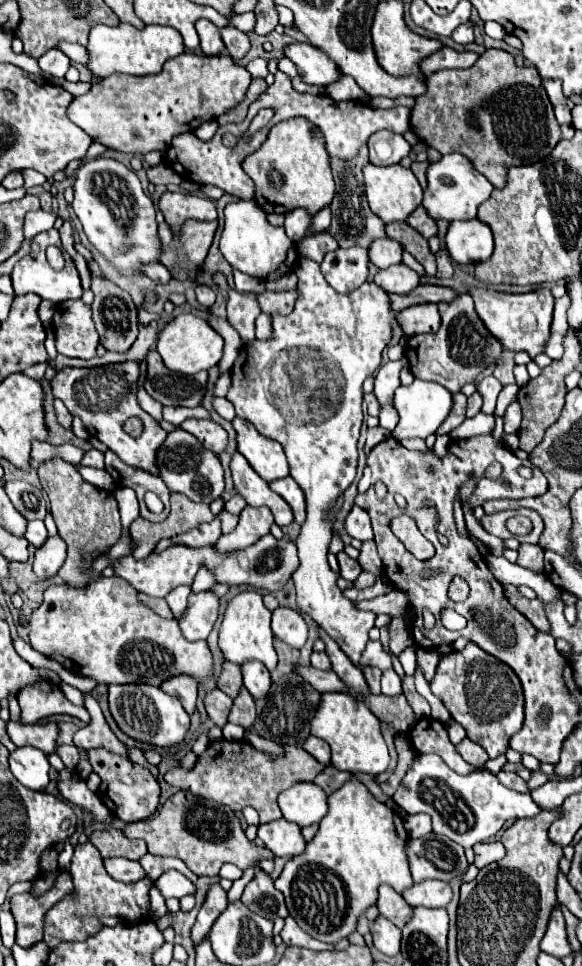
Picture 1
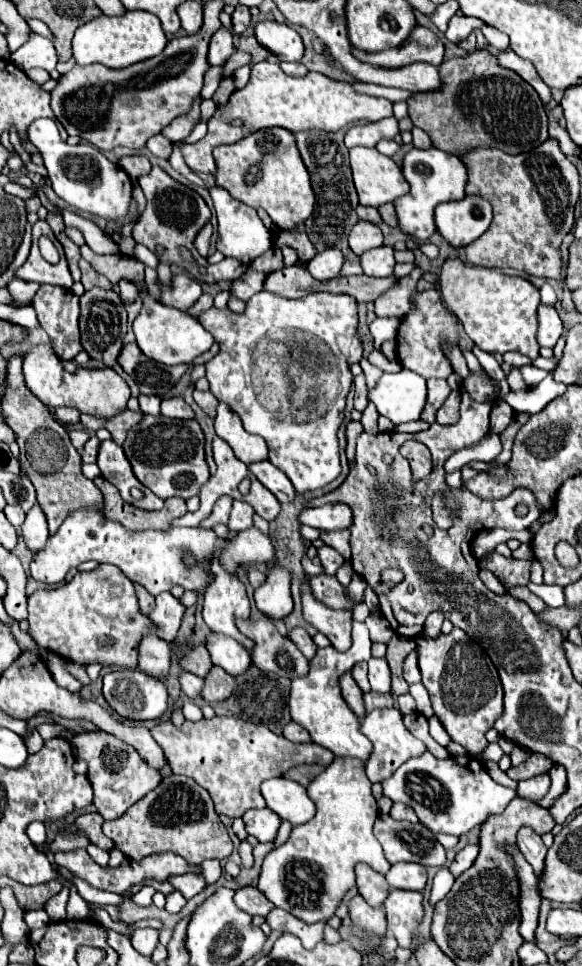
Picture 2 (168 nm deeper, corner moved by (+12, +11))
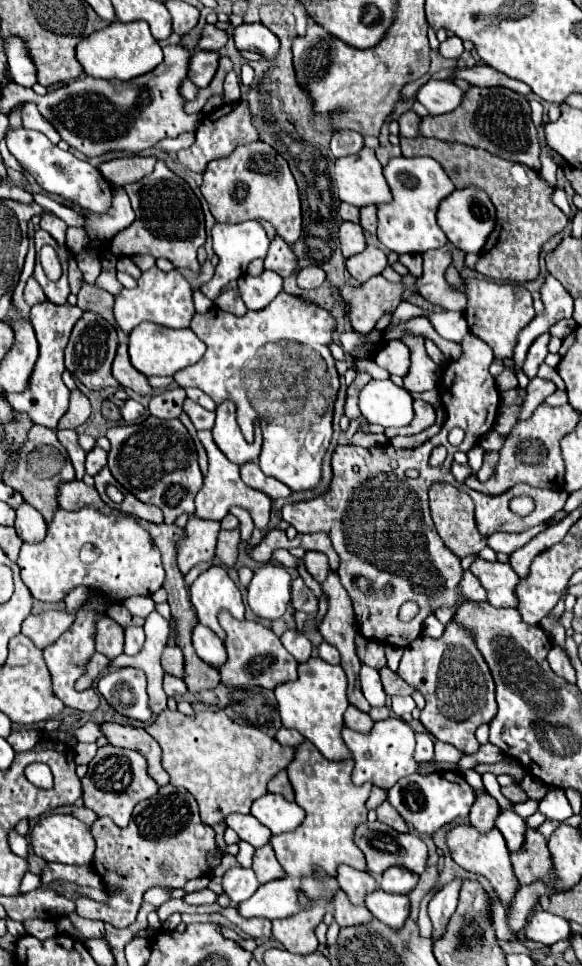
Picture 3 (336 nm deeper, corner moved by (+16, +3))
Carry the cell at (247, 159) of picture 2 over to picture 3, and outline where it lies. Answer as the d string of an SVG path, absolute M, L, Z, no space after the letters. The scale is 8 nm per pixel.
M264 142L238 146L228 158L208 164L200 190L216 222L238 224L246 220L268 220L286 244L294 244L302 234L302 212L296 180L286 160Z

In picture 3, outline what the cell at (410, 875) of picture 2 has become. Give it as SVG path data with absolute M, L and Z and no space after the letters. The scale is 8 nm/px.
M390 866L384 874L382 874L382 890L392 892L392 894L408 894L418 882L418 874L412 874L406 868L400 866Z

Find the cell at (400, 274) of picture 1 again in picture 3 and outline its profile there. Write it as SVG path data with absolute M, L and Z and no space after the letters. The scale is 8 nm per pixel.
M366 246L360 254L354 254L346 260L346 270L358 282L366 282L368 278L380 274L388 266L386 254L376 246Z

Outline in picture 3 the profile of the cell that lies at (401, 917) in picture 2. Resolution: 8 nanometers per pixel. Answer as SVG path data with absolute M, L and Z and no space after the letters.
M376 888L374 892L366 894L364 904L374 914L374 918L392 928L404 926L410 914L410 900L406 894L388 894L382 888Z

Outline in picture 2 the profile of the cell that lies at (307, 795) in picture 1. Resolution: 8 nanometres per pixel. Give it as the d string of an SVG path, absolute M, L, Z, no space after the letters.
M270 778L262 782L262 794L266 806L294 826L308 822L316 814L314 804L306 794L306 788L294 780Z

